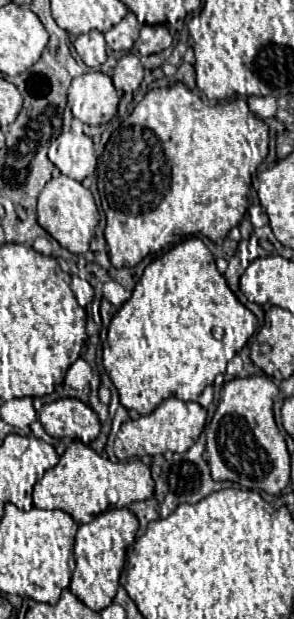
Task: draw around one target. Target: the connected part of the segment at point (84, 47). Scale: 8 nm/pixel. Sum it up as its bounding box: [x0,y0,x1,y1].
[73,31,107,67]

